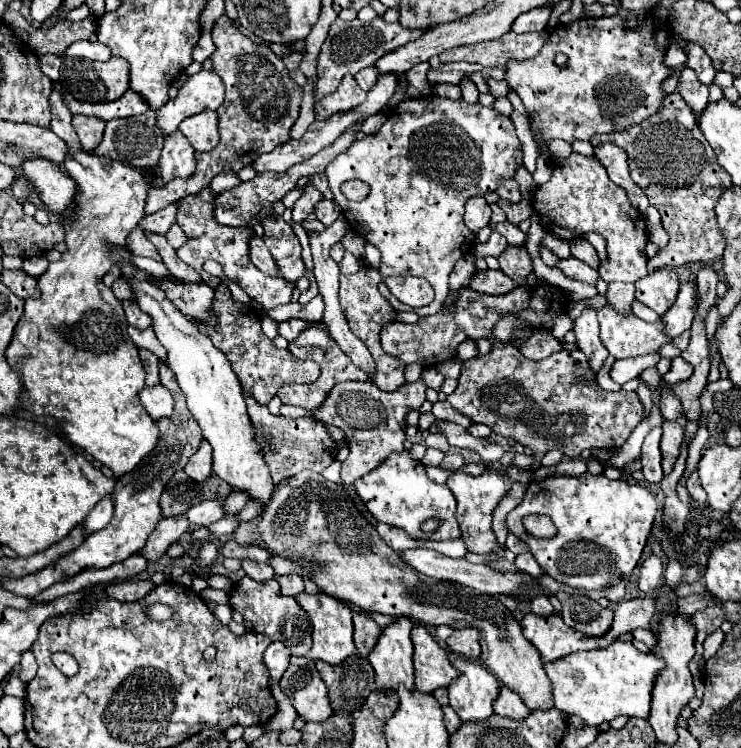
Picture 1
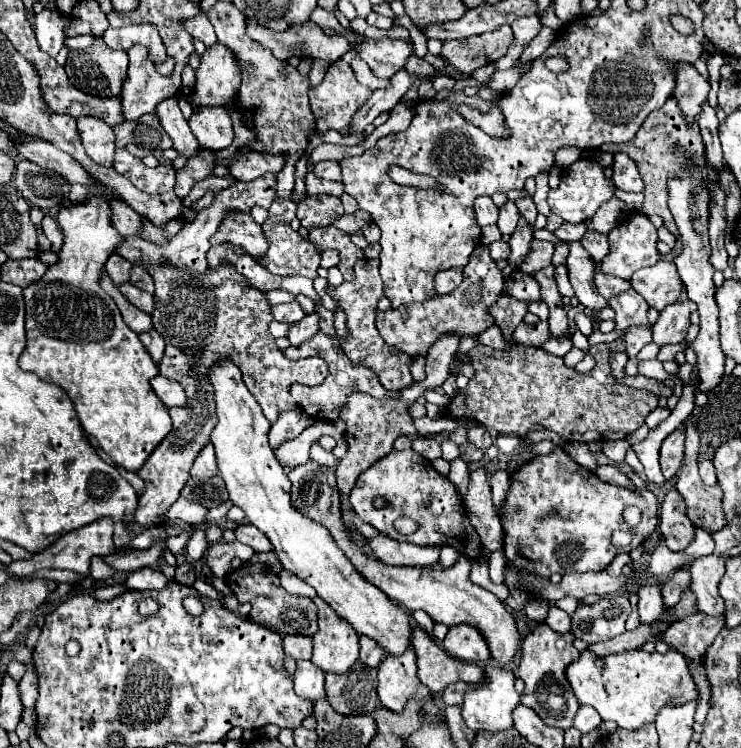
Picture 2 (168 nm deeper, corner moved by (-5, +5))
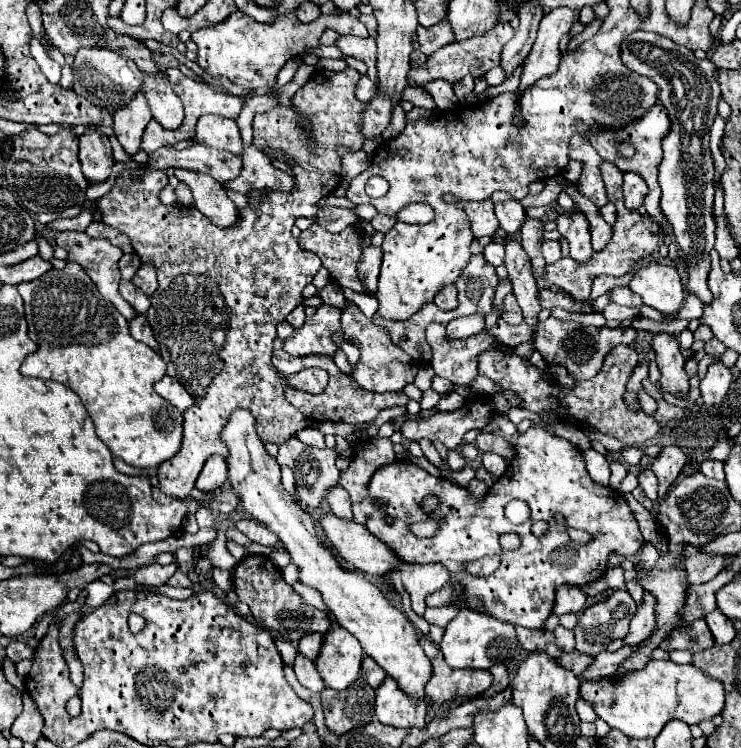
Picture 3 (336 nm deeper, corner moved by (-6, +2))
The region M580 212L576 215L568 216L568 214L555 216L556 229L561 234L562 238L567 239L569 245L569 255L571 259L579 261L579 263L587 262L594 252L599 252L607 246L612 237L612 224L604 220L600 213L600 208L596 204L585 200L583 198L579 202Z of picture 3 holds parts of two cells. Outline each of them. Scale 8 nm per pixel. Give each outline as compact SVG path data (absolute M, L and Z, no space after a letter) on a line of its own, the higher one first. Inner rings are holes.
M583 198L579 202L580 211L585 214L588 220L591 234L591 244L594 252L599 252L607 246L612 237L612 224L609 224L604 220L600 213L600 208L596 207L596 204L585 200L583 204Z
M582 211L576 215L555 216L556 229L562 238L567 239L571 259L579 263L587 262L594 253L591 244L590 227Z

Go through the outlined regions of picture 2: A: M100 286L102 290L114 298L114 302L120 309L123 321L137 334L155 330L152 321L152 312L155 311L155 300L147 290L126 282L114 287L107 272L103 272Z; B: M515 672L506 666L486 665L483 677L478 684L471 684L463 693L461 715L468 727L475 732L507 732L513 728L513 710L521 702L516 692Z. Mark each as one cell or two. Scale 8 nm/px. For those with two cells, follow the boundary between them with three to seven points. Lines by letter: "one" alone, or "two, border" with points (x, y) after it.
A: two, border (119, 288), (125, 298), (150, 316)
B: one

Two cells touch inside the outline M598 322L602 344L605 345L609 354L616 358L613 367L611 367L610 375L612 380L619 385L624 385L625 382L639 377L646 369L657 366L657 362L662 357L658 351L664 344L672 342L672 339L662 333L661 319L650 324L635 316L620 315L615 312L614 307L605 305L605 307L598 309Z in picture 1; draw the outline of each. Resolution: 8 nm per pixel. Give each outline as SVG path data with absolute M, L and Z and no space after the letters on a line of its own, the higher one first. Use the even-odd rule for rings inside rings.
M605 305L598 309L598 322L602 344L616 359L658 353L664 344L672 342L662 333L661 319L650 324L635 316L620 315Z
M659 353L639 355L637 357L616 359L611 367L610 375L613 381L619 385L637 378L646 369L657 366L661 360Z

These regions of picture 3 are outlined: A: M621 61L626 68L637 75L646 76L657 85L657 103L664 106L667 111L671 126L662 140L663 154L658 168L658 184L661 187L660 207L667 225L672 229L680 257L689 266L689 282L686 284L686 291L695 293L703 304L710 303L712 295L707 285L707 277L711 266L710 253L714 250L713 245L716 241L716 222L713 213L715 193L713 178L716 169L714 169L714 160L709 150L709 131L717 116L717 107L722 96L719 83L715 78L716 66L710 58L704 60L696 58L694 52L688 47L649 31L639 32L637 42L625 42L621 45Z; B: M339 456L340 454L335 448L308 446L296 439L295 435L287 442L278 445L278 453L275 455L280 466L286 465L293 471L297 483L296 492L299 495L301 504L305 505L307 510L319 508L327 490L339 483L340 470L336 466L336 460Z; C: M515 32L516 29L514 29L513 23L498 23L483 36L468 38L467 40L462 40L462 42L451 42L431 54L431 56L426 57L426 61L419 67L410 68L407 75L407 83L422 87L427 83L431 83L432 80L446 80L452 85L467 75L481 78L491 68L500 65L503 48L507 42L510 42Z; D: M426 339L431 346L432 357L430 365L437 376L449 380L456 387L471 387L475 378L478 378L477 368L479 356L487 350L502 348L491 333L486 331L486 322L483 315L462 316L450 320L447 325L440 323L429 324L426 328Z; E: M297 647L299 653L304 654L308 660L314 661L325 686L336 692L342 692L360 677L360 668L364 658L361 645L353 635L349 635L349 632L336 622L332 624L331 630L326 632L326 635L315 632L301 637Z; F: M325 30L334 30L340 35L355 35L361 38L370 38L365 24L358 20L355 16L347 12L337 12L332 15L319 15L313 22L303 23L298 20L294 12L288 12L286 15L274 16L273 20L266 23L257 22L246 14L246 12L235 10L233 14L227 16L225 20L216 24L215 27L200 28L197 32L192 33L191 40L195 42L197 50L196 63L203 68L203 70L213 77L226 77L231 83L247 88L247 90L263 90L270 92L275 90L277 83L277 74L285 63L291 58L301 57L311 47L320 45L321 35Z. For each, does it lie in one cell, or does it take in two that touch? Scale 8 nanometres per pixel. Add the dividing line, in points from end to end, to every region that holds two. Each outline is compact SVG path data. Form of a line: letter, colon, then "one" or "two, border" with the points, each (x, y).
A: one
B: one
C: one
D: two, border (446, 325), (445, 332), (448, 338), (467, 338), (483, 329), (485, 330)
E: two, border (325, 635), (320, 648), (316, 661)
F: one

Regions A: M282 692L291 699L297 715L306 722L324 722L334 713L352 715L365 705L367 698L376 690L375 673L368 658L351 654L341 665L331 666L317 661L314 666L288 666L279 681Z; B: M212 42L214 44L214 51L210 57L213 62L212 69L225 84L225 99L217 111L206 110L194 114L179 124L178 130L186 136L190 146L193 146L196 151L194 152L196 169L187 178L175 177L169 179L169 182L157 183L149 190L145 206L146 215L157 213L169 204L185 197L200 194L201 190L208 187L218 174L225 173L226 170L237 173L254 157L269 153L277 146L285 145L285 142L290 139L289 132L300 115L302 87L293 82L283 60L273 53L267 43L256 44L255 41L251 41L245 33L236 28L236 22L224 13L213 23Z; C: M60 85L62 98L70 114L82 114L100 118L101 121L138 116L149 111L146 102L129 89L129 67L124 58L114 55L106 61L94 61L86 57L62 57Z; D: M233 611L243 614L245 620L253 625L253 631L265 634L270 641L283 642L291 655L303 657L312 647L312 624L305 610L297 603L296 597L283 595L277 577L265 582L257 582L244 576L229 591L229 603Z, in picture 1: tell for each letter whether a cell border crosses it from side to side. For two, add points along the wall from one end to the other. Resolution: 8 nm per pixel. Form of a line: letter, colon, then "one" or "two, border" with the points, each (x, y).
A: two, border (314, 666), (326, 687), (330, 708), (334, 712)
B: two, border (216, 111), (215, 113), (218, 117), (218, 144), (208, 151), (196, 151)
C: two, border (62, 87), (64, 86), (80, 101), (89, 102), (110, 101), (116, 99), (128, 89)
D: one

